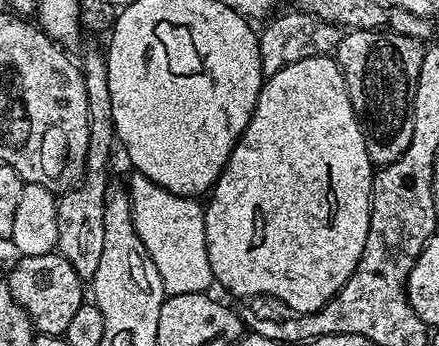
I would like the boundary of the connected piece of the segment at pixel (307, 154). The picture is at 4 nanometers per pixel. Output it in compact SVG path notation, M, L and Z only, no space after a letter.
M311 55L302 61L294 61L286 65L278 73L267 76L264 86L260 88L260 96L256 102L254 113L234 145L230 157L224 166L224 172L218 177L204 207L206 221L206 249L210 257L212 278L221 283L232 295L269 295L289 307L289 312L305 315L314 313L326 305L346 285L350 273L358 265L358 257L362 257L362 249L366 245L366 233L370 229L370 213L372 212L372 176L374 165L366 153L366 141L352 108L352 102L346 89L346 81L340 72L335 58L328 55Z

